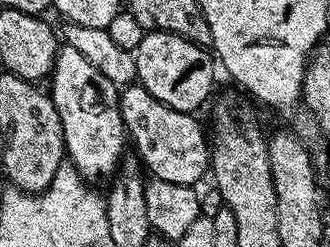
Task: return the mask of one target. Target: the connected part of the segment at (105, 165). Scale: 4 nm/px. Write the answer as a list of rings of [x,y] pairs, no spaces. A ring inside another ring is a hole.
[[[64,43],[60,47],[55,59],[55,69],[49,77],[49,95],[57,114],[61,118],[61,130],[63,131],[63,147],[65,156],[75,169],[83,175],[88,182],[95,182],[104,176],[110,177],[118,169],[124,159],[123,147],[128,147],[129,137],[126,128],[123,127],[121,110],[119,109],[120,89],[97,66],[91,65],[79,51],[73,50],[73,46]]]

